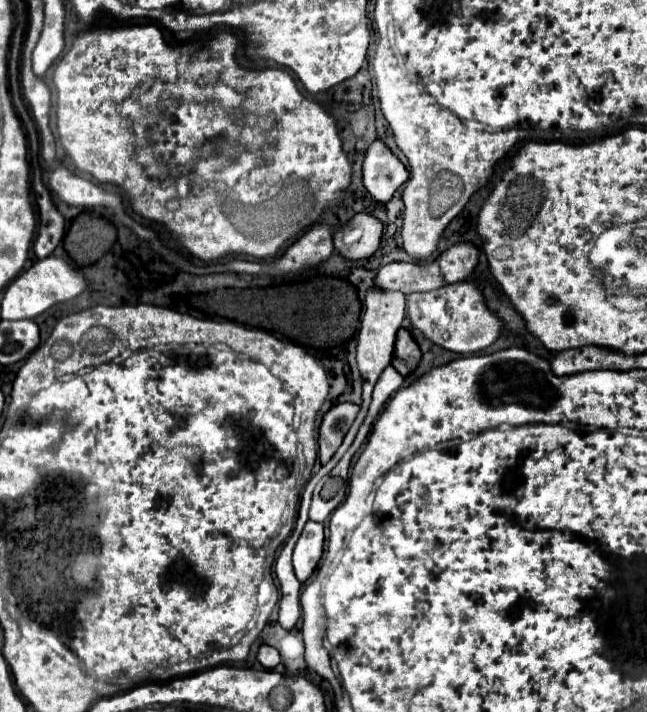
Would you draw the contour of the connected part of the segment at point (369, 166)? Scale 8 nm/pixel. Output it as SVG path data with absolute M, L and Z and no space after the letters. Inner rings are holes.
M376 138L364 156L364 186L378 202L388 202L392 194L408 180L406 166L392 154L392 150Z

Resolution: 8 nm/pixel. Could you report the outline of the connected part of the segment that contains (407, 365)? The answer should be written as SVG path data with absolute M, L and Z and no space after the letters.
M400 328L398 336L396 336L396 352L394 352L394 360L392 360L392 366L402 374L410 374L418 362L420 362L420 348L414 340L414 336L406 330L406 328Z

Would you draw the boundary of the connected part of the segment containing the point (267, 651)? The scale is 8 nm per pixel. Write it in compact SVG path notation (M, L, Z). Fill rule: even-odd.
M260 646L258 660L260 660L260 664L264 668L272 670L272 668L276 668L280 664L280 652L276 648L272 648L272 646Z

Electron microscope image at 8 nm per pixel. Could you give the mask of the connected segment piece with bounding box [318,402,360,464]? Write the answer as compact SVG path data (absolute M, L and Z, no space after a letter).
M342 402L342 404L332 406L324 414L322 424L320 424L320 438L318 438L318 444L320 444L318 456L320 456L322 464L326 464L336 454L336 450L340 448L340 444L342 444L348 428L356 420L358 412L360 412L358 404Z

